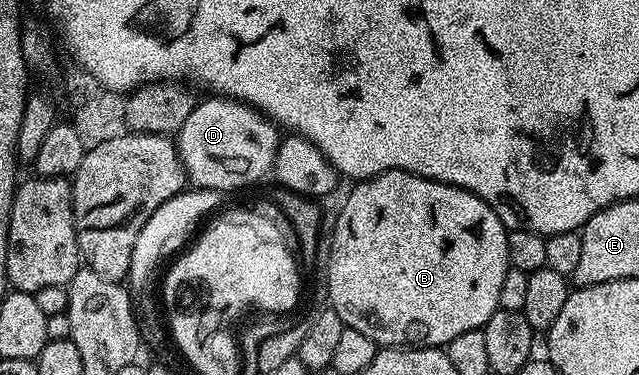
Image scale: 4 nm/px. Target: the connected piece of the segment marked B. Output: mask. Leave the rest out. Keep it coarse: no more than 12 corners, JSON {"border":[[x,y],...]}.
{"border":[[355,182],[329,306],[383,347],[485,328],[508,228],[463,187]]}

